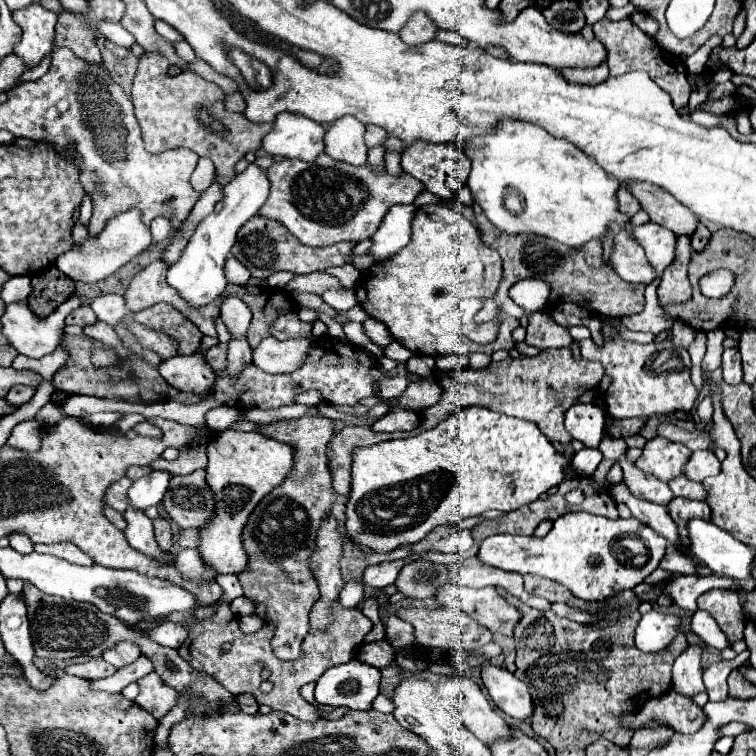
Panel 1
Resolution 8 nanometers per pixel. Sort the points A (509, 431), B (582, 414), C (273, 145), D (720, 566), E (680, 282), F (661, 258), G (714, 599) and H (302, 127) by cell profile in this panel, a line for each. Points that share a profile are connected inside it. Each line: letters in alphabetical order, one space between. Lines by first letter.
A
B
C H
D
E
F
G

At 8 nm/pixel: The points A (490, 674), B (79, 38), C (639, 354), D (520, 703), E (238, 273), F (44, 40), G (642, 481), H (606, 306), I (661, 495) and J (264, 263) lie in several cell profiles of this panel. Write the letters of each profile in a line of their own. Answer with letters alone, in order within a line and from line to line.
A D
B
C
E
F
G I
H
J

